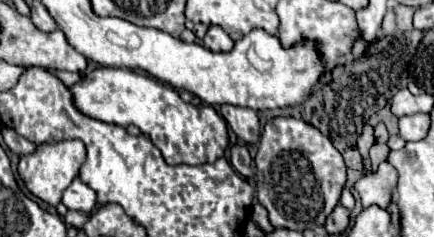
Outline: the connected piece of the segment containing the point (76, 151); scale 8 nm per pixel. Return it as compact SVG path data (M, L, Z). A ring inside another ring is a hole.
M66 139L58 143L40 143L36 151L22 155L18 163L18 175L28 187L30 193L34 193L38 199L42 199L48 205L58 205L62 199L64 189L72 183L74 177L78 177L80 165L86 159L86 147L80 139Z

